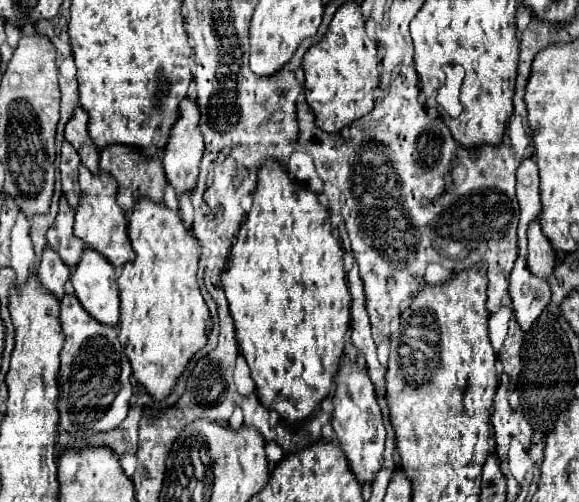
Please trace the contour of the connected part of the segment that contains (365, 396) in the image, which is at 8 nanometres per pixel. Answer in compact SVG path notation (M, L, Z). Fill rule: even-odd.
M342 359L338 375L336 375L336 393L334 393L334 415L332 415L332 427L334 437L344 451L350 471L358 479L360 485L374 483L376 473L382 469L382 453L384 453L384 423L382 413L376 403L376 393L372 387L372 381L368 379L368 373L364 367L358 367L356 363L348 363Z

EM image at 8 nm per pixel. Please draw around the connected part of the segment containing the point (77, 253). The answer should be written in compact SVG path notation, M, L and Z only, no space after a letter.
M62 197L56 221L48 231L48 247L54 249L70 269L78 265L84 251L84 243L76 239L72 227L74 227L74 209L70 209L66 197Z

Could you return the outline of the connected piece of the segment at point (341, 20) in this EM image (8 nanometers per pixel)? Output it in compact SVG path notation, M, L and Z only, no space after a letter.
M346 3L336 11L324 39L310 47L310 51L304 55L302 69L306 75L306 103L310 105L316 125L322 131L340 133L346 125L372 111L374 89L378 87L376 43L366 35L358 3Z

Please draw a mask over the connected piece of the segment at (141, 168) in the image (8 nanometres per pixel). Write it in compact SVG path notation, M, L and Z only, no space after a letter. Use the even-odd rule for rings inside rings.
M112 145L100 153L100 171L108 173L116 179L116 183L118 183L118 205L124 213L130 213L134 209L136 199L140 199L140 197L148 197L154 203L162 203L166 177L164 177L162 163L158 159L144 157L138 151L124 147L124 145Z

